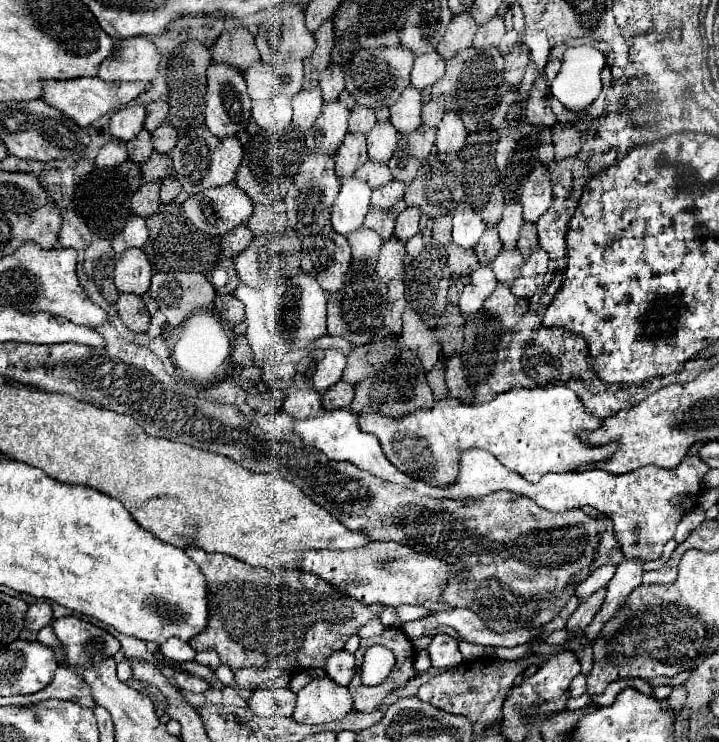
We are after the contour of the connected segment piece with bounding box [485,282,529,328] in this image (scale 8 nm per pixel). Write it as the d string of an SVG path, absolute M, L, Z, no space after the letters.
M499 282L495 292L485 300L485 310L501 320L503 328L513 328L519 318L527 312L529 300L521 300L511 292L507 282Z

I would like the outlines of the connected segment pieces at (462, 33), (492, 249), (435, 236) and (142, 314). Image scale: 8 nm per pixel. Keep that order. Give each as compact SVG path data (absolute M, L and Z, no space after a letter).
M469 12L465 14L457 14L451 18L445 36L441 38L441 42L437 44L437 52L443 58L451 58L457 52L461 52L463 48L471 46L473 34L477 30L477 22L473 20L473 16Z
M487 228L479 240L479 244L475 246L475 254L479 258L481 264L489 264L501 250L501 240L499 240L499 232L497 228Z
M445 214L442 217L429 218L433 221L432 236L425 240L425 244L437 244L437 246L445 246L451 242L452 234L452 215Z
M123 292L123 294L119 294L115 308L117 308L119 318L125 322L127 328L131 328L135 332L145 332L149 328L149 312L147 312L141 296Z

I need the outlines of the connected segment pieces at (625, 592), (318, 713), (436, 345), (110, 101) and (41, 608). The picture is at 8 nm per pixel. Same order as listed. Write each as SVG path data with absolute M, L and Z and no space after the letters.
M631 558L617 566L613 580L607 584L607 598L605 598L601 610L595 614L593 622L583 632L585 640L593 642L597 638L597 634L601 632L601 628L605 626L605 622L611 618L611 614L617 612L617 608L625 602L625 598L631 594L631 590L641 584L643 574L647 572L647 568L645 568L647 562L649 560L643 560L643 558Z
M315 676L297 692L293 720L299 724L323 724L341 720L351 710L353 700L345 686L339 686L329 676Z
M409 306L403 310L403 332L405 344L421 358L423 368L431 370L441 356L441 342L435 328L429 328Z
M73 78L73 80L43 80L41 88L43 88L41 100L65 112L69 118L73 118L73 122L85 128L91 122L99 120L109 110L127 106L135 96L139 96L143 90L149 88L149 82L147 84L145 82L103 82L99 78Z
M35 602L27 608L25 620L23 620L23 630L27 632L39 632L43 626L51 624L51 606L49 602Z

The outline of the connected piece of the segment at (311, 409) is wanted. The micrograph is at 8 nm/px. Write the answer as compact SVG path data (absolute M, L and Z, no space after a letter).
M311 388L289 390L289 394L283 402L283 410L291 418L309 418L313 414L319 414L321 412L321 394Z

